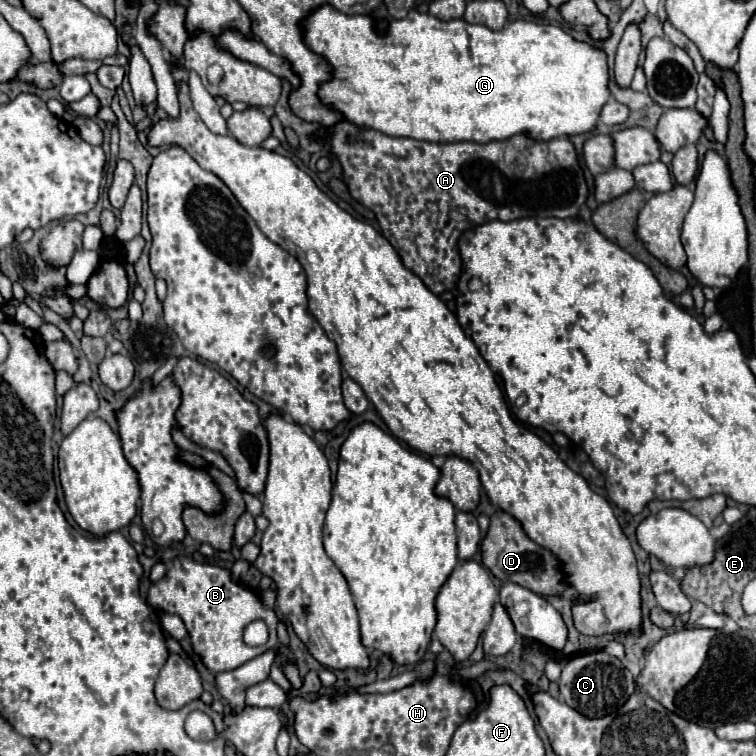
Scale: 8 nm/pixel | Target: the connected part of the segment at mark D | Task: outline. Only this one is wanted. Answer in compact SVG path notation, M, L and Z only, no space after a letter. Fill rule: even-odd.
M498 510L492 518L490 518L490 528L486 532L486 536L480 542L480 552L482 552L482 564L500 580L500 582L514 582L520 584L536 594L542 596L550 596L550 594L560 594L566 586L562 584L562 570L558 560L552 556L550 550L538 546L536 542L532 542L526 532L522 530L522 524Z

